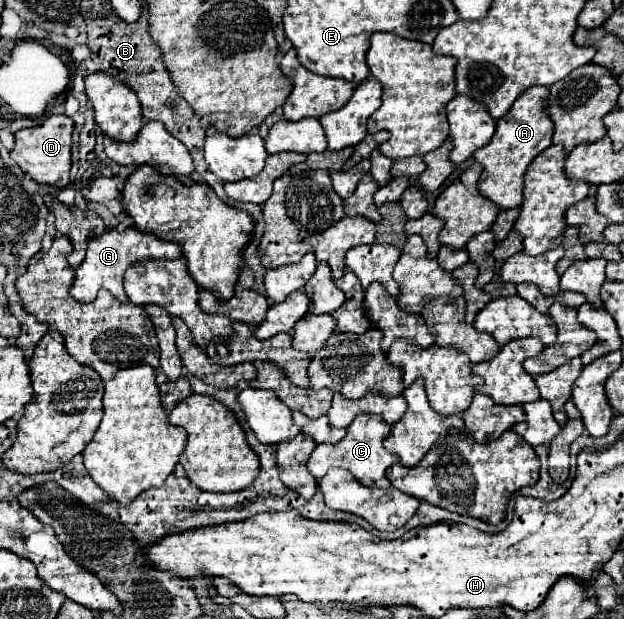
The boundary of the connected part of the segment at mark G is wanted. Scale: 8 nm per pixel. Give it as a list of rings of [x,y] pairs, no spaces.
[[[128,227],[122,233],[114,229],[106,229],[102,235],[92,237],[88,241],[88,251],[84,261],[76,269],[76,281],[70,289],[70,295],[82,303],[90,303],[96,299],[96,293],[100,289],[108,289],[118,301],[126,301],[122,275],[130,265],[146,259],[178,259],[178,257],[182,257],[182,249],[178,249],[178,245],[170,245],[168,241],[158,241],[158,237],[150,237],[148,233],[142,233],[134,227]]]

